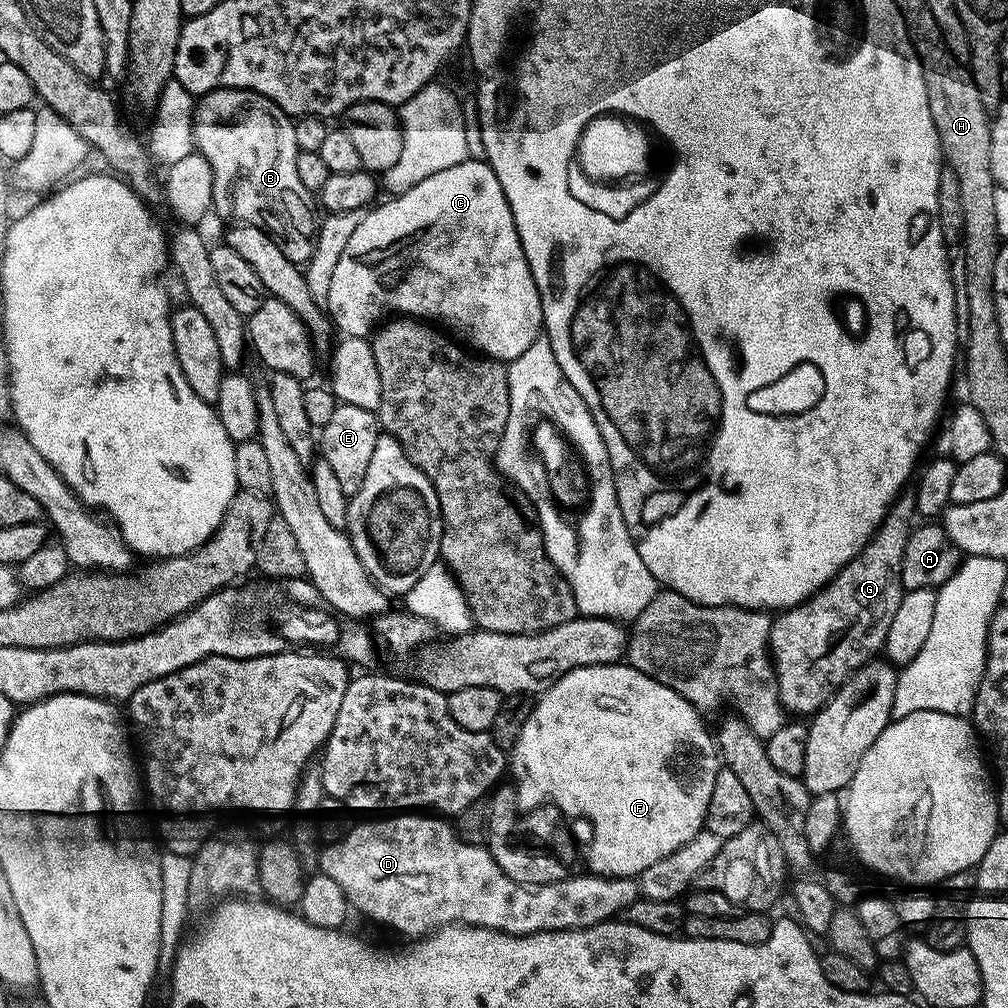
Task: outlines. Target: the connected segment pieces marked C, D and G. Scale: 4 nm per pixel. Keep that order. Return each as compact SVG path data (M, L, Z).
M466 159L458 166L450 166L450 170L442 170L438 174L418 182L418 186L406 190L401 196L392 196L385 204L379 204L377 203L371 210L365 211L358 230L354 230L350 242L344 244L342 258L338 258L338 267L330 277L330 294L326 301L326 311L335 331L344 336L367 337L385 318L399 314L404 318L419 318L436 326L444 326L440 324L447 322L449 328L447 331L449 333L457 332L457 334L452 333L457 341L462 342L464 338L472 340L471 347L486 356L515 358L525 354L534 340L542 335L544 326L542 302L538 294L538 286L534 282L534 274L526 262L526 254L522 250L522 242L518 238L514 214L502 194L502 186L491 166L484 160Z
M392 814L387 818L368 818L365 824L353 823L347 832L339 838L333 839L333 844L321 847L318 852L320 860L319 871L334 881L342 888L348 897L349 905L356 908L364 916L369 916L372 920L377 920L380 924L389 924L396 932L408 936L404 938L419 938L427 936L436 931L437 928L451 926L454 924L468 924L471 928L496 928L499 932L514 934L515 936L525 936L535 932L557 932L567 928L589 928L595 924L600 924L603 920L610 920L619 917L625 908L630 906L630 902L639 900L641 897L639 883L630 876L597 876L595 874L583 874L584 876L569 875L566 880L559 880L553 884L538 884L531 888L526 884L514 882L494 862L494 858L489 854L487 847L478 844L467 844L456 832L455 827L447 819L437 818L432 814Z
M905 490L901 492L900 495L897 496L895 502L892 503L892 507L889 508L888 512L884 515L884 521L880 524L879 528L877 528L876 533L872 535L868 545L866 545L866 547L864 547L863 550L861 550L859 554L857 554L857 556L855 556L855 558L853 558L852 561L850 561L850 563L846 565L836 577L834 577L833 580L829 580L823 588L820 588L810 599L805 600L804 603L797 604L794 608L781 611L779 615L773 619L770 638L768 639L768 647L776 670L776 681L778 682L780 703L784 705L789 713L800 714L796 712L808 712L807 714L815 714L819 712L820 709L832 699L832 695L834 695L834 693L848 681L848 677L851 676L853 672L857 672L863 664L868 663L869 660L873 659L873 657L883 649L891 618L897 613L900 599L902 599L906 591L902 578L900 577L902 574L902 554L906 550L906 542L910 538L910 534L914 527L914 521L912 521L912 519L917 519L917 516L915 491Z

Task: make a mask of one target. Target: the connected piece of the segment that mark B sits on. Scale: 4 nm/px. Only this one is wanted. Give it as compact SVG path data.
M217 88L208 92L206 95L199 97L195 108L193 109L193 125L192 125L192 143L195 151L199 152L202 158L206 158L206 162L210 162L210 170L214 174L214 194L212 195L212 206L215 215L229 216L229 221L239 222L241 224L253 224L258 226L264 232L276 237L280 241L280 249L282 254L286 254L286 258L290 258L290 262L304 266L307 265L308 259L314 254L316 249L316 233L318 231L318 216L312 213L312 208L308 205L309 193L306 186L302 186L301 180L298 178L298 162L296 161L296 153L298 151L294 142L294 126L293 119L272 100L266 99L265 96L258 95L257 92L246 91L241 88Z

